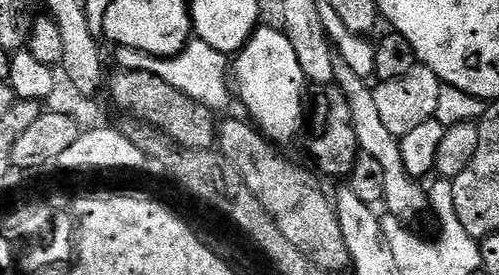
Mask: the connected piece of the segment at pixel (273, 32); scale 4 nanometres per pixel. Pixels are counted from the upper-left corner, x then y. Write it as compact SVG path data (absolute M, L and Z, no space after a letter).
M259 26L252 38L237 52L232 63L232 79L236 84L236 95L242 98L246 106L245 114L249 116L255 127L275 145L290 143L298 135L298 130L304 127L304 107L302 111L302 98L306 95L308 80L304 69L300 69L300 61L296 61L296 49L292 49L292 41L288 41L286 32L277 26Z

